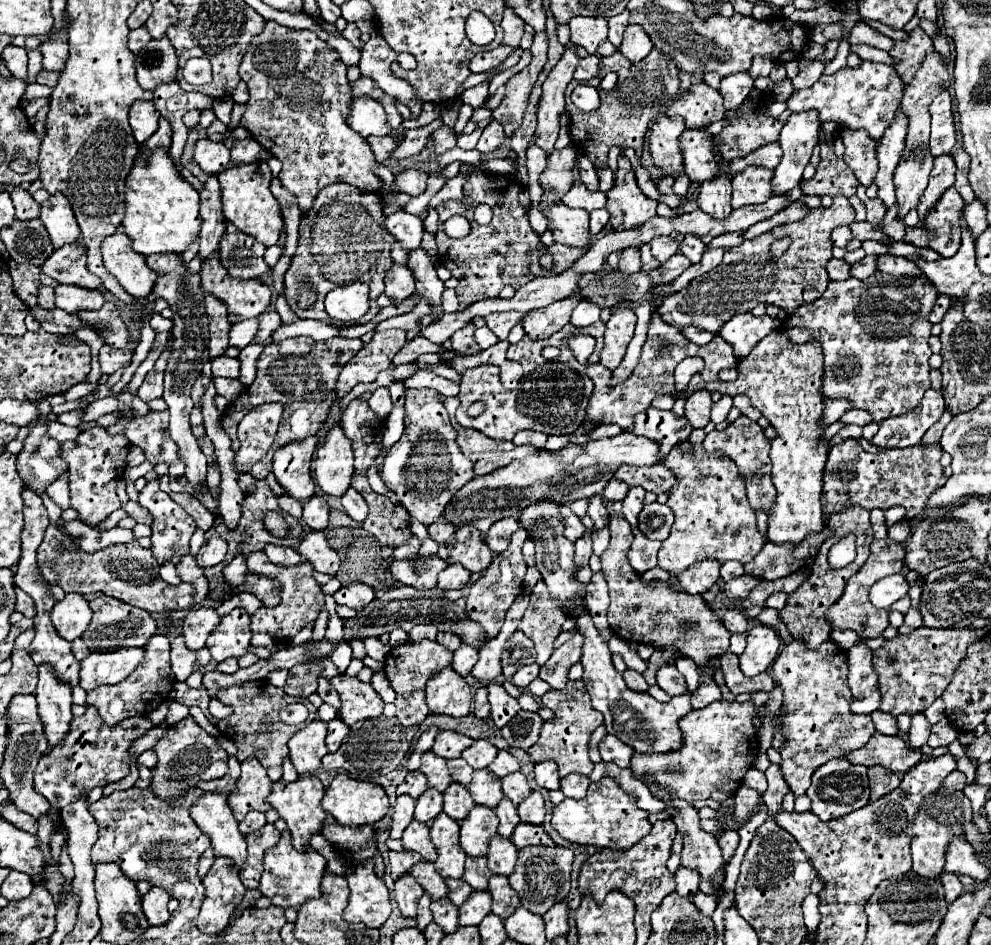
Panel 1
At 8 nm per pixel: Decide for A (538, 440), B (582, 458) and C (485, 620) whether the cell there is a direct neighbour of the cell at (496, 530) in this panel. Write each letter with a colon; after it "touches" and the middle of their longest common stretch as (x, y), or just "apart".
A: apart
B: touches (498, 520)
C: touches (508, 541)

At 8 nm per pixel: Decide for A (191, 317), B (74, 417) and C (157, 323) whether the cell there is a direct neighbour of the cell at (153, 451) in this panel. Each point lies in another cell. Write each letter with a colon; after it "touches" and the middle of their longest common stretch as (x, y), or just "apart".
A: touches (177, 453)
B: apart
C: apart

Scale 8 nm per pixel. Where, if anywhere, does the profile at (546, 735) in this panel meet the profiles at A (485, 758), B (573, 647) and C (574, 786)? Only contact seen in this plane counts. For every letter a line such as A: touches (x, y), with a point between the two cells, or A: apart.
A: apart
B: touches (558, 688)
C: touches (574, 772)

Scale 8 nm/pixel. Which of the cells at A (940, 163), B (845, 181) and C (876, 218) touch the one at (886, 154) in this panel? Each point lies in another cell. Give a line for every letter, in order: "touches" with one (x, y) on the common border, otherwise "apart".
A: apart
B: apart
C: touches (882, 203)

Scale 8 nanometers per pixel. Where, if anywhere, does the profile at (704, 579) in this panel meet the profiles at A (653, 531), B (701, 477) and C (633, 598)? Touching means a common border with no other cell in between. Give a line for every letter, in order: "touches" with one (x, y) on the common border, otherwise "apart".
A: apart
B: touches (698, 562)
C: touches (688, 592)

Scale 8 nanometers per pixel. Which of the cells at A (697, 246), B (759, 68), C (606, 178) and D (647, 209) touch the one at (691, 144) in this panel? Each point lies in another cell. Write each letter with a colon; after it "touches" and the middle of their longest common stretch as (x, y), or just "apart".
A: apart
B: apart
C: apart
D: apart

